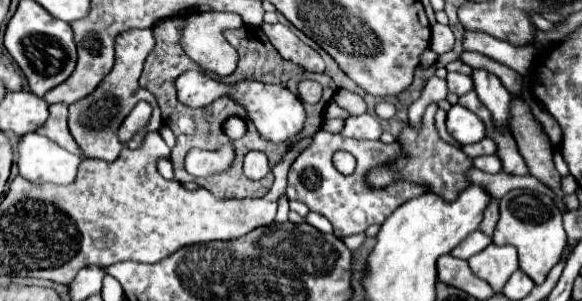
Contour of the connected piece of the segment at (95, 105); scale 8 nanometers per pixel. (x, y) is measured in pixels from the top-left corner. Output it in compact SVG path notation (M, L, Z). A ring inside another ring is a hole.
M135 28L135 30L119 34L115 40L113 70L107 74L107 78L101 82L101 86L93 94L89 94L87 98L69 106L69 130L71 130L71 136L75 138L77 146L81 148L83 158L99 158L99 160L113 162L123 148L117 132L119 132L123 120L133 110L133 106L141 100L145 100L153 106L153 114L147 122L147 130L157 130L161 126L161 114L159 114L159 106L157 106L153 94L149 90L143 90L137 82L141 76L143 60L153 50L153 46L155 46L155 36L153 36L153 30L149 30L149 28L147 30Z

